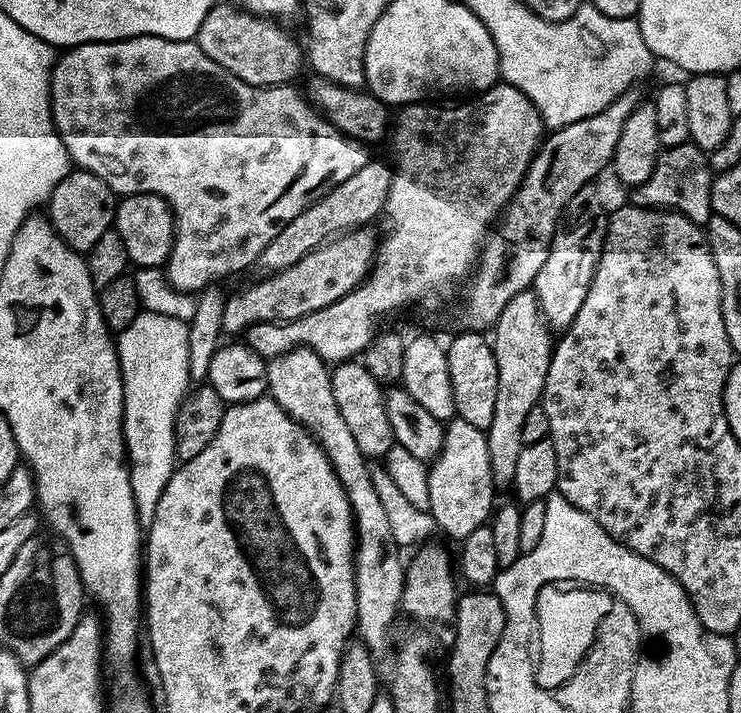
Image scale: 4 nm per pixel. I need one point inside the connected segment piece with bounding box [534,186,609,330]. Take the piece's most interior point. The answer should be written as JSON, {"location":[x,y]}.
{"location":[561,286]}

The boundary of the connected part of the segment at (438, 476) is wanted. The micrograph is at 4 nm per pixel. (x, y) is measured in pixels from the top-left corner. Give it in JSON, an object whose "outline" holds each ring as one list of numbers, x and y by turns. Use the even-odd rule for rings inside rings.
{"outline":[[453,418,444,429,442,450,428,469,430,504,428,511,436,519,441,533,462,542,466,534,485,527,494,511,494,485,490,470,490,450,485,429]]}

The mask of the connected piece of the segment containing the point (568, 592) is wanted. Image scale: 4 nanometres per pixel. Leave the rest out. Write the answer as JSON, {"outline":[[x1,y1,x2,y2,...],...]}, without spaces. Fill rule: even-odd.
{"outline":[[560,576,559,578,554,578,552,582,546,582,546,586,542,586,542,590,540,591,540,598,536,602,536,626,538,629,538,644,540,640,540,652,538,648,538,659,534,664,536,670,536,681,542,690,546,690,547,692,554,690,554,688,558,686,558,682,560,682,560,680,564,680,564,678,570,674,572,666,576,664,576,660,580,658,580,654,584,652,584,648,592,648,592,642,598,642,598,634,600,634,600,630,602,630,602,624,604,624,604,612,606,612,606,610,612,606,616,599,617,597,613,595,611,591,605,590,601,584,592,584,590,582,590,578]]}

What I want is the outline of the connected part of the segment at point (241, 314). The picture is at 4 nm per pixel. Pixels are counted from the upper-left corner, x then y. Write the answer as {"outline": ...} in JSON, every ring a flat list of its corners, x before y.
{"outline":[[368,226,353,228,352,231,343,233,321,244,320,247,310,250,310,254,298,258,298,262,294,262,294,266,290,266,281,272,265,275,260,278,264,280,258,281,257,284,252,284,249,288,234,293,233,296,229,295,224,301,224,313,222,314,225,333,243,333,250,325,261,324,262,322,297,320,306,314,322,310,326,306,338,302,338,298,350,294,372,271,378,247,377,233,372,233,372,230]]}

